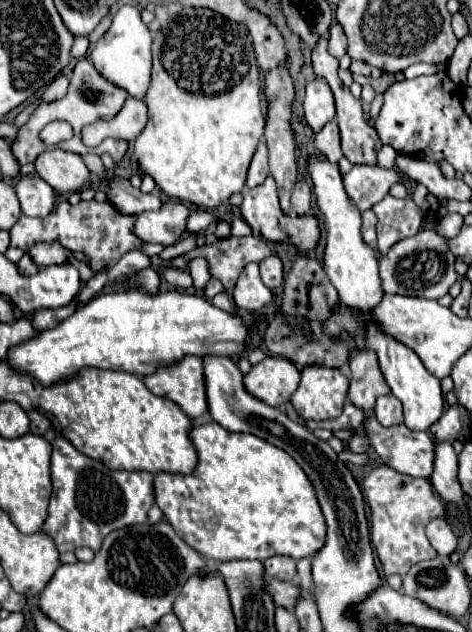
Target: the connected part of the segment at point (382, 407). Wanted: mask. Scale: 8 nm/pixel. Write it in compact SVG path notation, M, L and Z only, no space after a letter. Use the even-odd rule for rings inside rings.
M393 394L379 396L377 398L377 406L375 406L375 414L377 414L377 420L383 426L401 424L403 422L403 406L401 406L401 400L397 400Z

